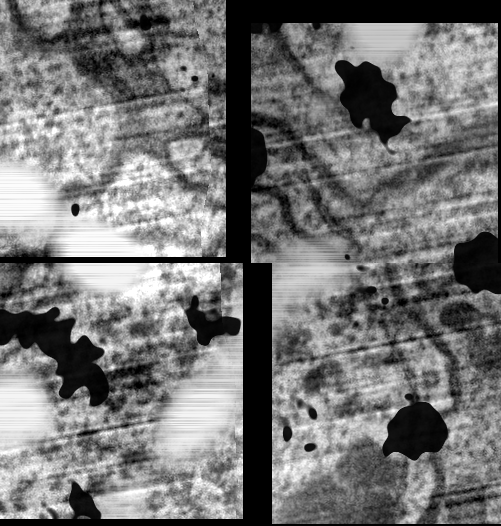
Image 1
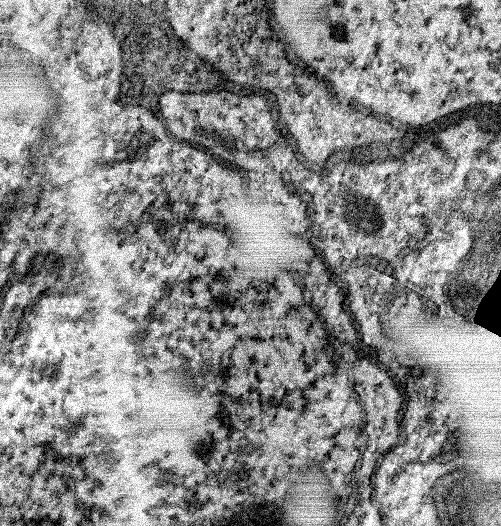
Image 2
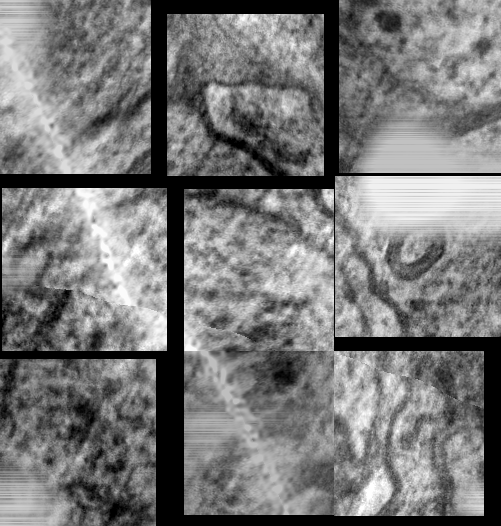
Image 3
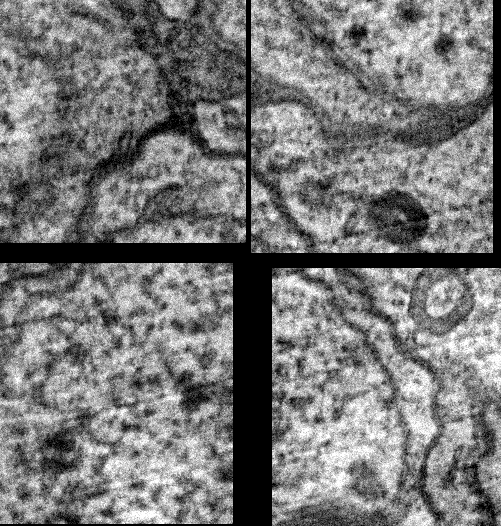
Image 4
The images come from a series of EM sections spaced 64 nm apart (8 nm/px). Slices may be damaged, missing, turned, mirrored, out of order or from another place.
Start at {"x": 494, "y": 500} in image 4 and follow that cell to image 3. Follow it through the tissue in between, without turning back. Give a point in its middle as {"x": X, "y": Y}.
{"x": 466, "y": 457}

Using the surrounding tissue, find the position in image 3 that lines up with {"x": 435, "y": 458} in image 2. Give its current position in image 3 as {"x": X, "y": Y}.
{"x": 444, "y": 416}

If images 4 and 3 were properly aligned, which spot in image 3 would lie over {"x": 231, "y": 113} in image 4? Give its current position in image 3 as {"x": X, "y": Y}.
{"x": 239, "y": 99}

